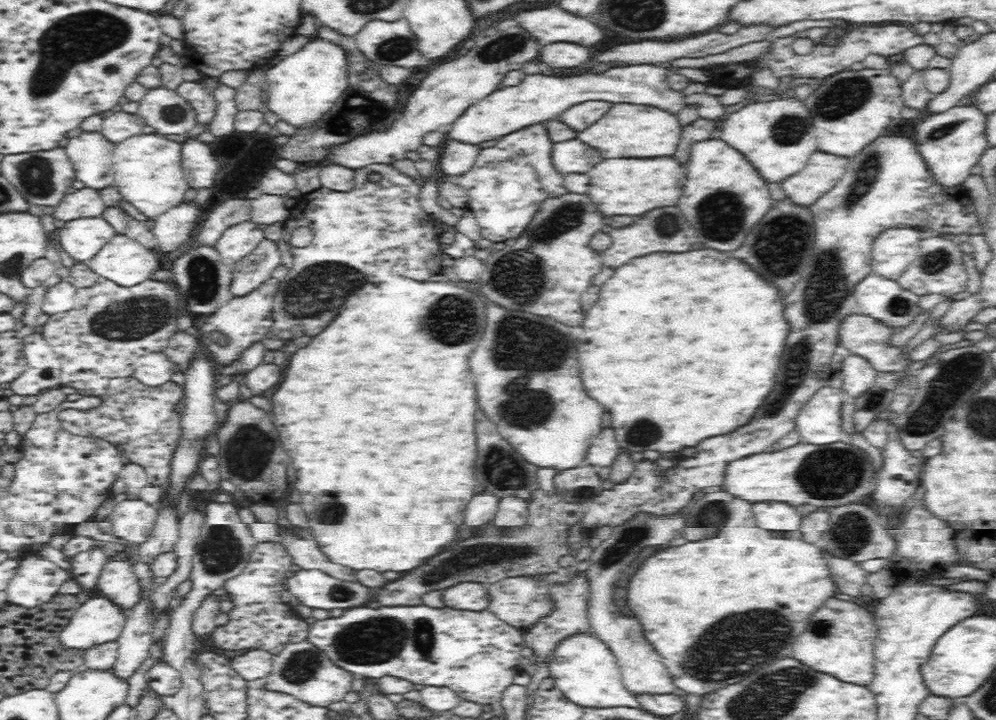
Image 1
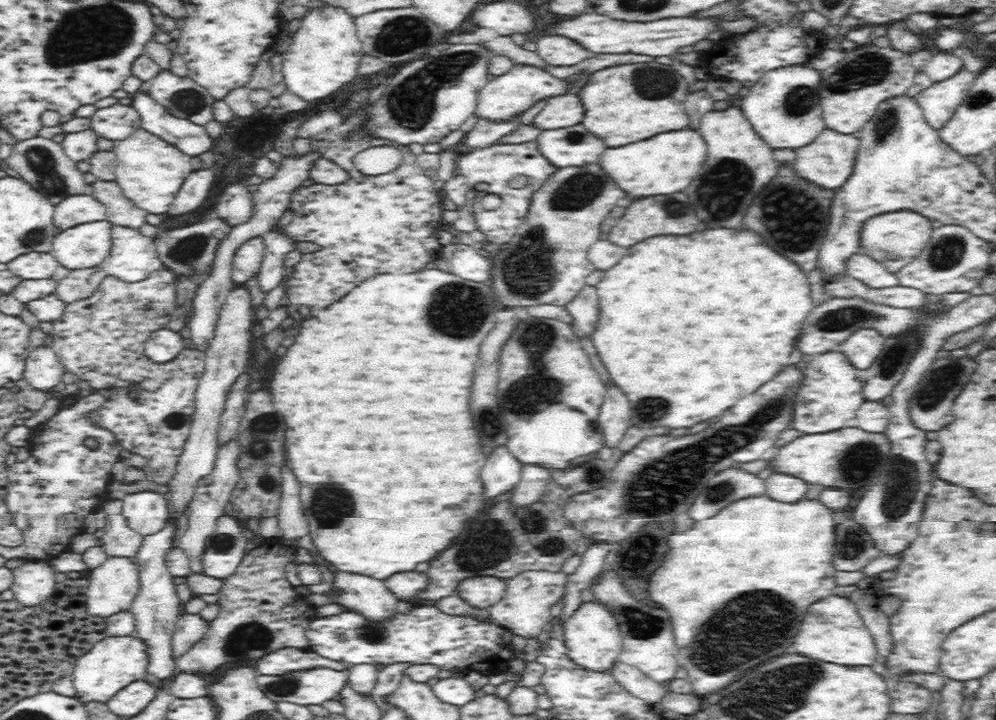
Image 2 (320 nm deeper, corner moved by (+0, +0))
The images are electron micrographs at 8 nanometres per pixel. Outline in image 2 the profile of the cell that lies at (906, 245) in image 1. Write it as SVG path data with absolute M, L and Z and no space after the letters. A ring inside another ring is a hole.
M909 211L879 215L864 224L860 236L861 248L868 256L881 262L890 272L895 273L926 248L932 231L929 219Z

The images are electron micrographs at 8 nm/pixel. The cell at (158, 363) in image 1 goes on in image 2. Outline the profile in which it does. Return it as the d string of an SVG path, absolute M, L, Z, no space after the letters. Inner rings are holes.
M158 330L144 343L144 354L156 364L166 364L175 360L184 349L184 338L180 333Z

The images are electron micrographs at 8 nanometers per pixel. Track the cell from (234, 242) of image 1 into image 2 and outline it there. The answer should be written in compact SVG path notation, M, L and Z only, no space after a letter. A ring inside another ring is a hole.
M253 236L251 239L246 239L244 244L240 244L240 248L232 258L232 280L240 284L256 276L265 251L266 246L262 236Z

